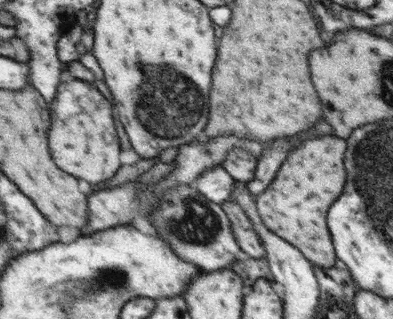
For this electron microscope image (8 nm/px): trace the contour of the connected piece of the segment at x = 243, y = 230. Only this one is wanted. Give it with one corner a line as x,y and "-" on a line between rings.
233,200
222,201
219,204
231,219
232,231
236,241
240,245
240,250
245,252
250,258
259,259
265,256
258,236
252,230
250,220
244,216
244,212

